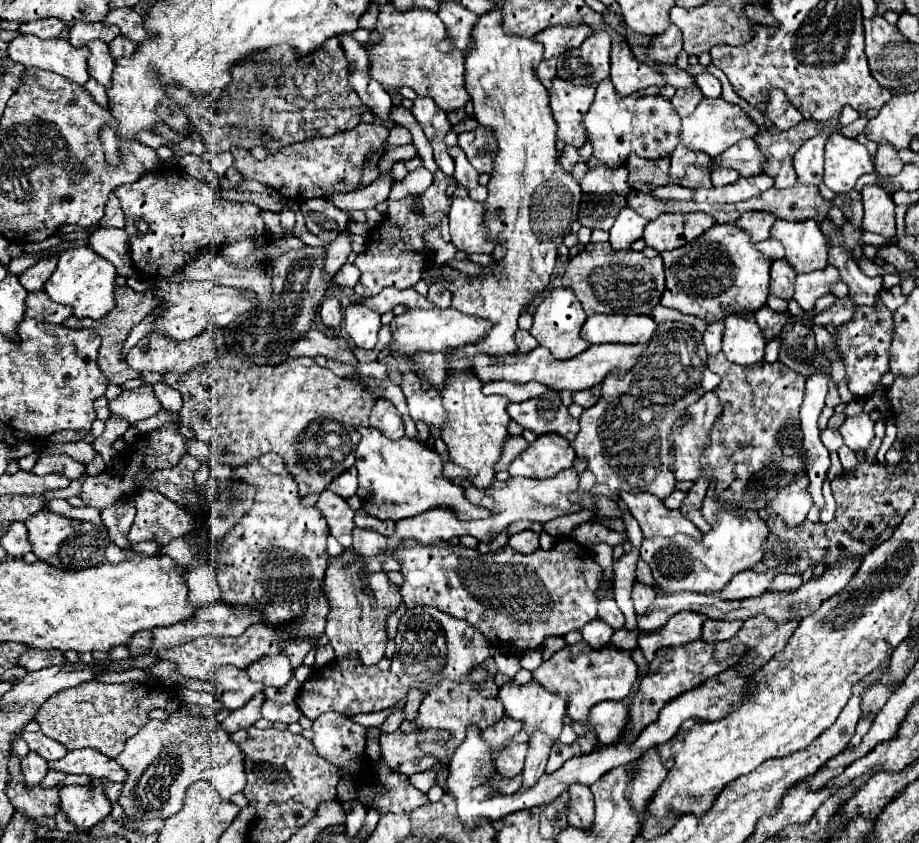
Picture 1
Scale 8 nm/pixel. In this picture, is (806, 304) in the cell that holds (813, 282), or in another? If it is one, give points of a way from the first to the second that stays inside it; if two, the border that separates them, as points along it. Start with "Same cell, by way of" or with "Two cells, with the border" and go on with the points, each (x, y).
Same cell, by way of (809, 296)

